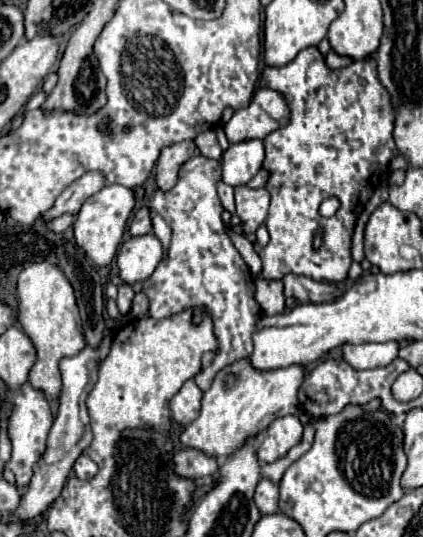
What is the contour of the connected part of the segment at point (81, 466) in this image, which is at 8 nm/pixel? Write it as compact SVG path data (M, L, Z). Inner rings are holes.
M84 452L76 464L74 464L74 474L80 478L80 480L90 480L94 474L98 472L98 466L94 464L94 460L90 460L90 456Z

